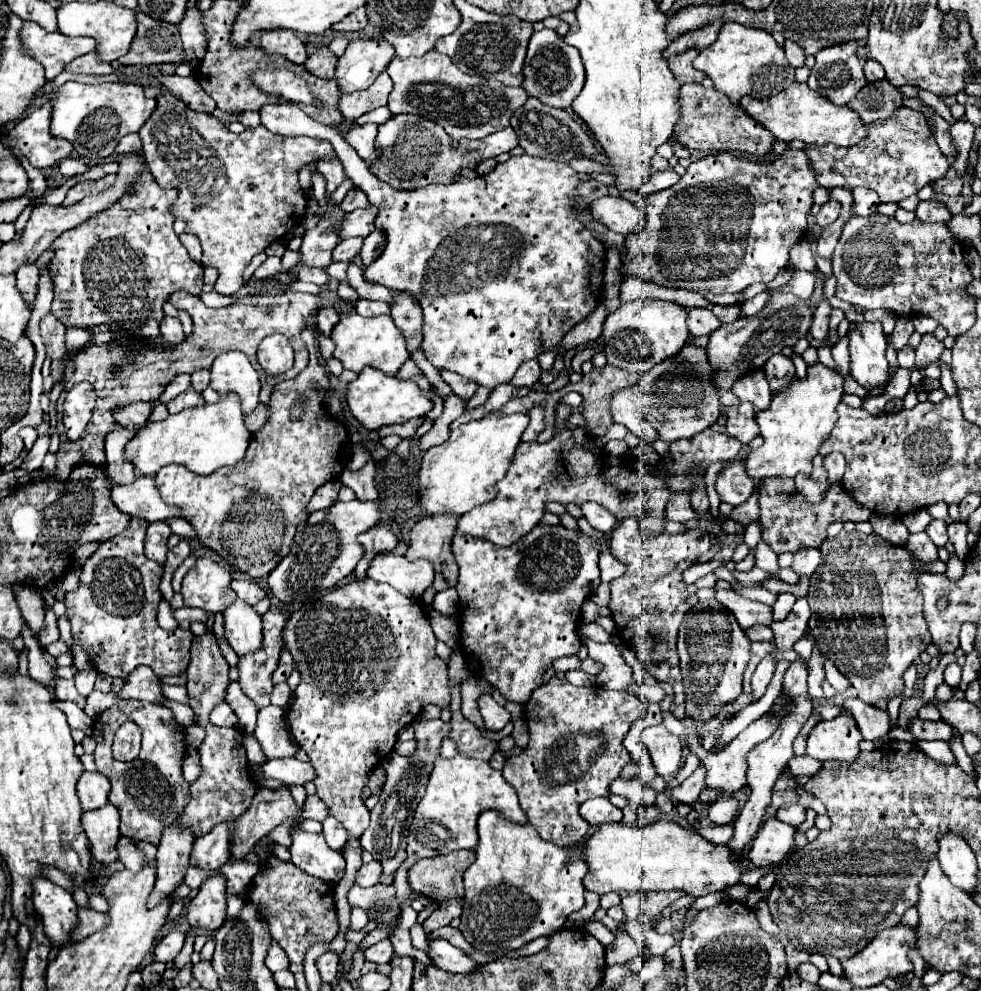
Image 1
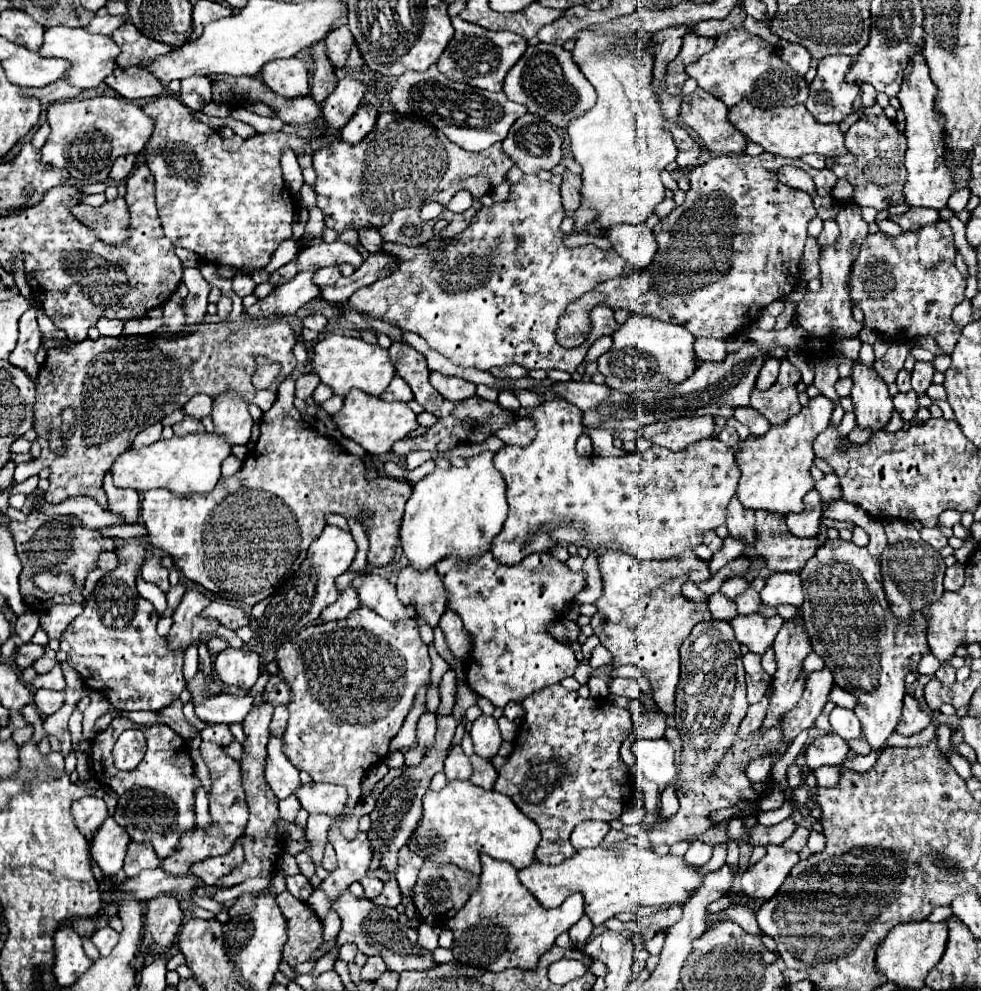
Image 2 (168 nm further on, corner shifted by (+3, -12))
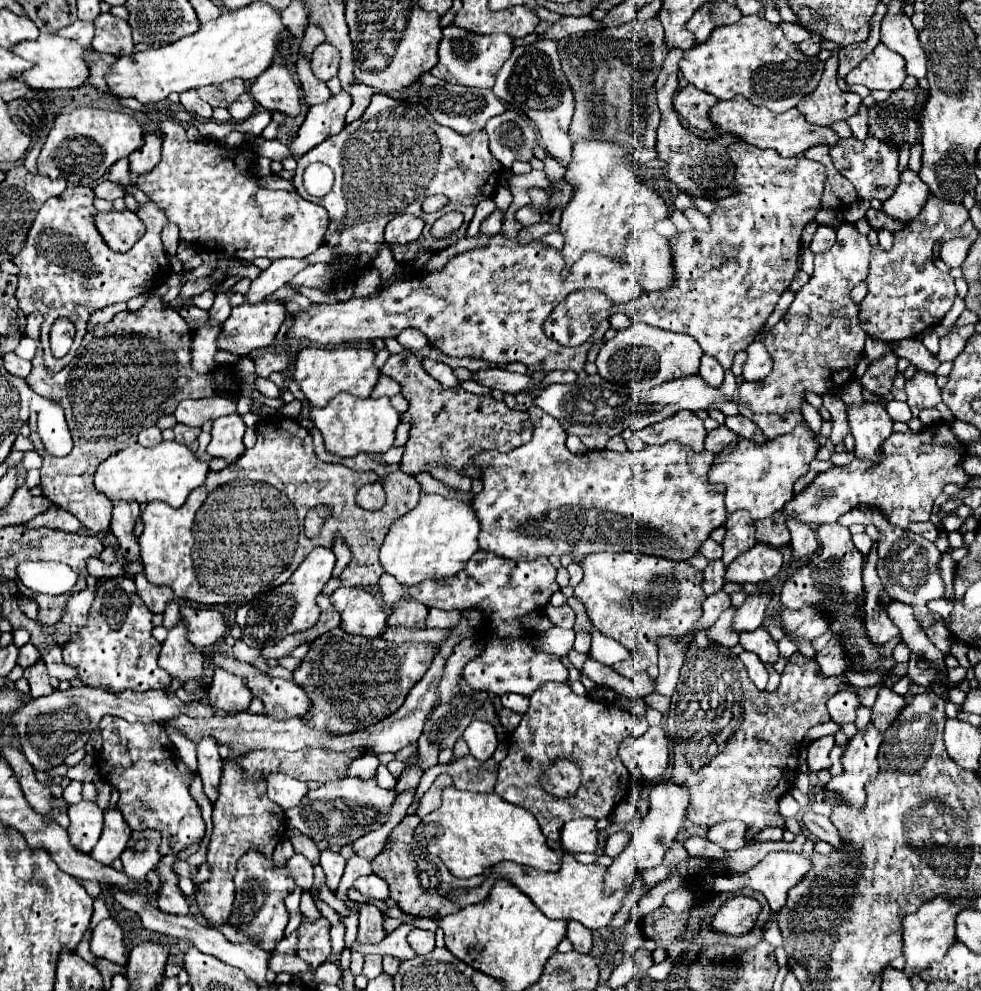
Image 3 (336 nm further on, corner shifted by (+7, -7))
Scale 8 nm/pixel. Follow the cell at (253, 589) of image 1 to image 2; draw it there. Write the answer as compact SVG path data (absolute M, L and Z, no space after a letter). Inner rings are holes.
M213 600L207 610L203 610L205 618L215 618L223 628L229 628L229 630L237 630L241 626L247 626L249 624L249 616L237 608L237 606L231 606L229 602L225 600Z

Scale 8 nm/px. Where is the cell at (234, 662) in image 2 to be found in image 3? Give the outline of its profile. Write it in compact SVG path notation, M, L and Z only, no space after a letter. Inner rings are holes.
M215 669L213 681L209 685L211 705L229 713L239 713L247 711L251 699L253 695L247 687L247 681L243 681L243 677L235 677L227 669Z

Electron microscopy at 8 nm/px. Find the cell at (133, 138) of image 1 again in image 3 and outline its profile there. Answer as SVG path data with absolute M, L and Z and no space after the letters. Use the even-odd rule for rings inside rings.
M123 159L123 161L117 161L115 165L111 165L109 179L111 179L111 181L115 181L115 183L121 183L121 185L129 185L129 183L131 183L131 175L129 175L129 161L127 161L127 159Z

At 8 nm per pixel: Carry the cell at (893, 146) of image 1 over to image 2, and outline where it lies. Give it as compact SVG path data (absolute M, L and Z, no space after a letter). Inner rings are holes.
M885 114L861 116L859 122L855 122L845 134L845 146L849 150L845 156L827 158L825 164L839 178L845 178L855 186L853 202L859 206L871 206L875 210L887 210L891 200L901 204L903 202L901 186L903 186L903 178L907 176L903 166L907 140L895 128L895 122L889 120Z

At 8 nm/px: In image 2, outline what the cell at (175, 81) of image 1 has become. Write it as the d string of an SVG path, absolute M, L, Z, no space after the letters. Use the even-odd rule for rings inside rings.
M117 66L117 70L105 80L105 84L127 100L155 98L155 96L163 94L163 90L165 90L163 84L153 74L145 72L139 66L127 68L127 70L121 70Z

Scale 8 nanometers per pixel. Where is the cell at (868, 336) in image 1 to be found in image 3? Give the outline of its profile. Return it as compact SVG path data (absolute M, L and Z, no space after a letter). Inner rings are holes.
M875 401L847 405L847 419L851 435L855 437L855 455L877 461L881 443L893 433L893 421L885 407Z

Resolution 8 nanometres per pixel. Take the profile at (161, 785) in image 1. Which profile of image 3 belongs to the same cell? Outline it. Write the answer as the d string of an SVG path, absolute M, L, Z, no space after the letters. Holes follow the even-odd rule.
M103 717L99 723L103 747L97 755L99 773L119 793L119 811L127 825L137 829L155 829L161 833L161 855L187 849L205 835L201 809L189 793L195 773L181 761L175 745L169 741L163 725L129 723L121 717Z

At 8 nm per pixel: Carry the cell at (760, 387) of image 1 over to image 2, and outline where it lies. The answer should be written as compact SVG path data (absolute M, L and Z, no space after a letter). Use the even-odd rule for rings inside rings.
M747 408L747 410L735 410L733 418L739 420L741 424L745 424L749 428L749 432L755 434L755 436L763 436L769 430L769 426L771 426L761 414L755 414L751 408Z

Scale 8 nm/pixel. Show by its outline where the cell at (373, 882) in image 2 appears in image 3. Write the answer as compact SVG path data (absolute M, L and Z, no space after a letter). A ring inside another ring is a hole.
M367 875L367 877L359 877L353 887L365 895L365 897L371 897L371 899L387 899L389 893L387 893L387 881L383 881L379 875Z

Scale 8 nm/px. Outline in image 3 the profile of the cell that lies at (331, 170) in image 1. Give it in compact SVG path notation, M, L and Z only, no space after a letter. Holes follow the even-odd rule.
M375 93L361 119L345 125L341 133L325 139L323 143L307 151L301 161L297 161L293 185L303 199L327 209L329 229L325 233L325 243L331 245L335 253L337 267L331 263L335 281L345 283L355 281L359 275L363 275L377 251L377 247L371 245L383 243L385 225L401 213L421 217L427 225L417 241L391 245L391 251L399 263L411 261L419 249L441 251L453 245L457 239L465 237L477 203L493 197L499 185L501 171L503 165L499 165L499 161L495 161L493 165L485 131L459 135L453 129L439 125L419 103L397 101L383 93ZM317 161L329 165L335 171L335 185L331 193L321 199L309 195L303 187L303 171L307 169L307 165ZM439 193L449 199L441 213L461 211L465 215L465 227L445 239L431 237L431 225L435 217L439 217L439 213L425 215L419 207L427 195Z

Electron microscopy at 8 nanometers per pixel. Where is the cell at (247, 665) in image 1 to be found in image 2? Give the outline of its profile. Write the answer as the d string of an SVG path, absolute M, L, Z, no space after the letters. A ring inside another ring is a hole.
M263 702L259 708L253 708L243 722L245 742L243 742L243 758L239 760L239 766L241 766L245 802L249 806L249 822L243 832L243 838L241 838L245 860L235 870L231 870L231 874L219 878L219 882L215 882L217 888L231 888L231 886L245 882L247 878L253 878L253 876L271 876L275 872L275 864L277 864L279 856L285 852L285 838L281 838L281 834L277 830L277 822L281 818L279 808L277 808L277 798L275 798L275 794L271 794L271 788L267 786L267 782L263 778L271 716L273 716L273 706Z

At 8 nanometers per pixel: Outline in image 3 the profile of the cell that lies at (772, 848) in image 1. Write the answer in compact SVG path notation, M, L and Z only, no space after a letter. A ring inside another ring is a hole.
M773 851L769 853L759 865L755 865L753 869L745 871L745 873L727 873L727 875L719 875L715 879L715 885L713 885L713 891L717 895L723 895L723 893L731 893L731 891L739 891L743 887L749 887L753 891L759 891L771 905L773 911L779 911L783 905L785 905L785 899L787 899L787 891L799 883L799 877L805 877L807 875L807 869L809 869L809 859L801 853L793 853L793 851Z

